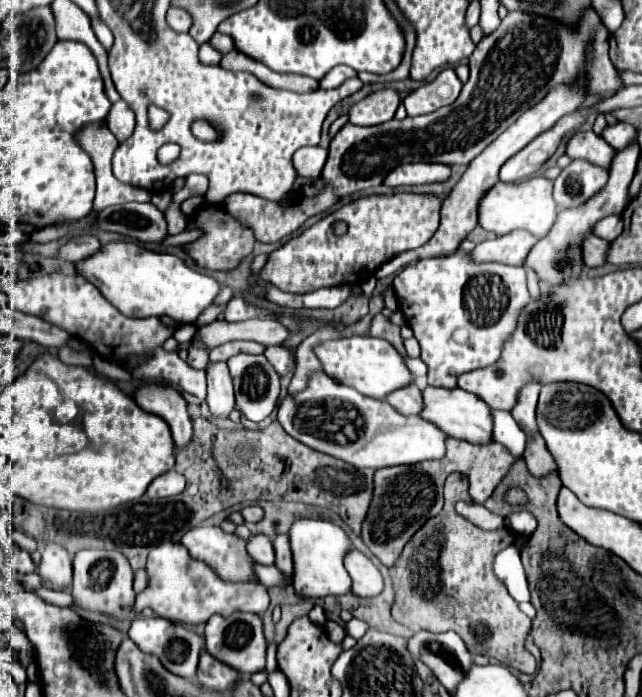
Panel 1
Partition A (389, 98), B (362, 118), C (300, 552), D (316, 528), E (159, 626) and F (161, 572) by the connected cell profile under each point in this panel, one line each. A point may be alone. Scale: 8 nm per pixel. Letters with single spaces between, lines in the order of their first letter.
A B
C D
E
F

